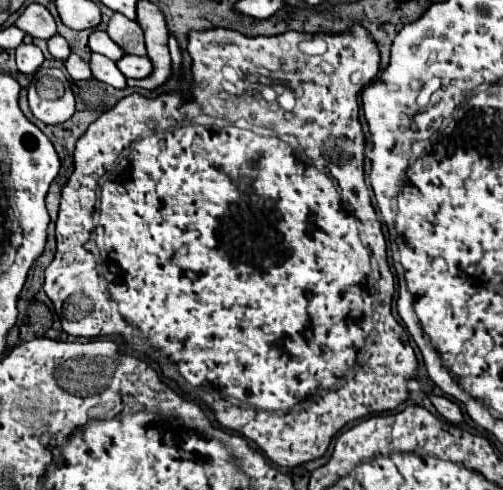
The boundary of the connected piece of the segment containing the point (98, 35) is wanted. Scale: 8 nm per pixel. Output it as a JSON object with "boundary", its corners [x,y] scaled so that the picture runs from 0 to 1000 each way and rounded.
{"boundary":[[[187,59],[187,63],[179,67],[175,96],[179,96],[187,108],[199,108],[199,112],[223,120],[223,124],[235,124],[235,120],[247,112],[247,104],[215,76],[215,67],[211,67],[211,63],[195,63],[195,59]]]}

